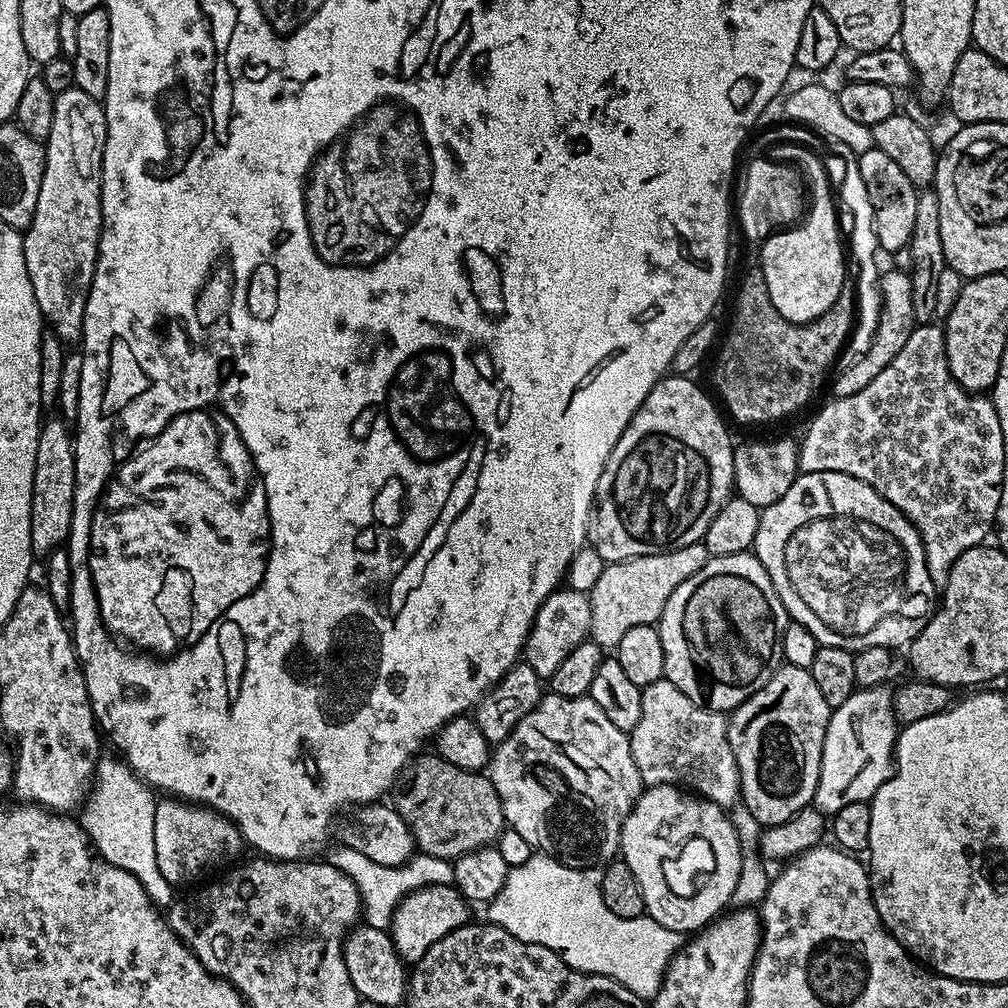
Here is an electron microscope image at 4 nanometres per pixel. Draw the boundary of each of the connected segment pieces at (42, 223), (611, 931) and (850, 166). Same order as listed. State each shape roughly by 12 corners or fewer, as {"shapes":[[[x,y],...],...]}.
{"shapes":[[[55,93],[26,270],[45,325],[84,335],[106,114]],[[534,854],[487,919],[651,1001],[681,933],[618,918],[599,867]],[[843,142],[830,152],[846,162],[838,200],[852,219],[850,260],[860,267],[850,362],[866,358],[878,334],[882,267],[874,206]]]}

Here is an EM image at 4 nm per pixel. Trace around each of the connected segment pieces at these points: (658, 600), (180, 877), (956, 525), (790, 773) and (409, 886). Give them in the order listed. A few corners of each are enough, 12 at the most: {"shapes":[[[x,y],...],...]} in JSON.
{"shapes":[[[701,542],[605,563],[587,593],[591,639],[612,650],[655,625],[709,559]],[[157,801],[154,852],[173,888],[234,860],[244,843],[220,812]],[[917,323],[829,399],[800,472],[850,474],[920,531],[937,590],[996,528],[987,395]],[[777,667],[732,709],[740,800],[760,825],[812,804],[832,709]],[[341,847],[362,920],[387,929],[409,892],[452,884],[452,864],[416,854],[391,868]]]}

